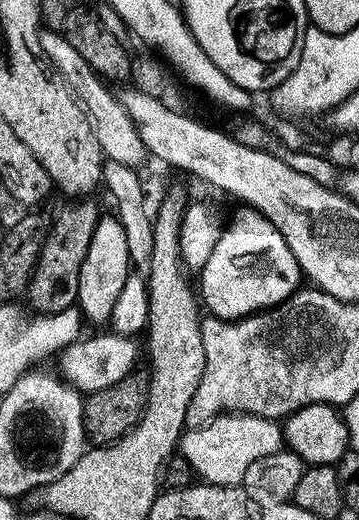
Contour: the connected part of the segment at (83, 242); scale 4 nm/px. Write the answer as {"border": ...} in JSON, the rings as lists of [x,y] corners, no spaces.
{"border":[[[76,201],[59,216],[55,216],[52,231],[48,234],[42,257],[36,266],[32,284],[28,286],[30,299],[40,306],[39,314],[47,317],[63,311],[71,311],[80,302],[82,265],[86,265],[86,253],[90,253],[90,241],[98,229],[102,212],[92,201]]]}

